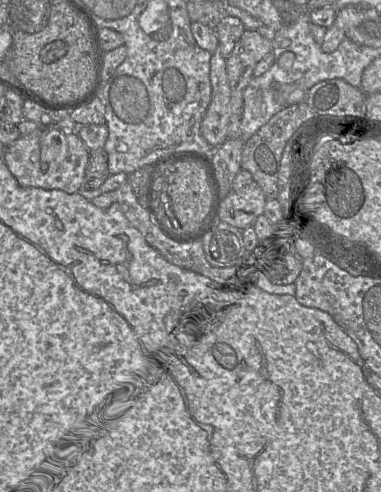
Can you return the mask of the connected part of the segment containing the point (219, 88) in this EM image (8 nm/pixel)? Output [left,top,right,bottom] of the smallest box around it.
[200,46,231,148]

